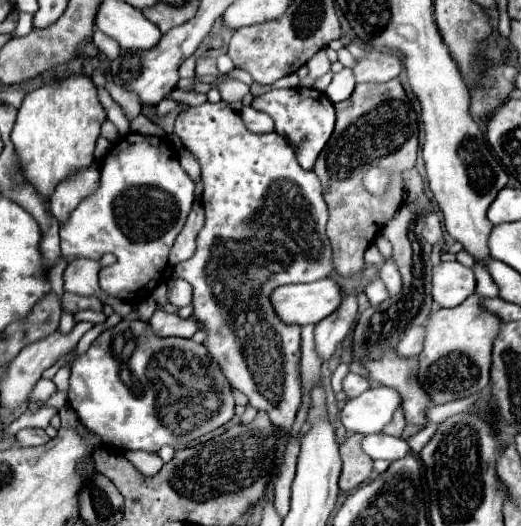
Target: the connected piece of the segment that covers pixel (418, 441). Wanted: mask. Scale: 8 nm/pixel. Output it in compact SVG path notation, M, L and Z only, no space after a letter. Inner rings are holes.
M430 423L424 431L420 431L418 435L414 435L414 437L410 437L410 439L408 439L408 445L412 447L412 451L414 451L416 455L422 451L422 447L428 443L428 439L434 435L434 431L436 431L436 425L434 425L434 423Z

